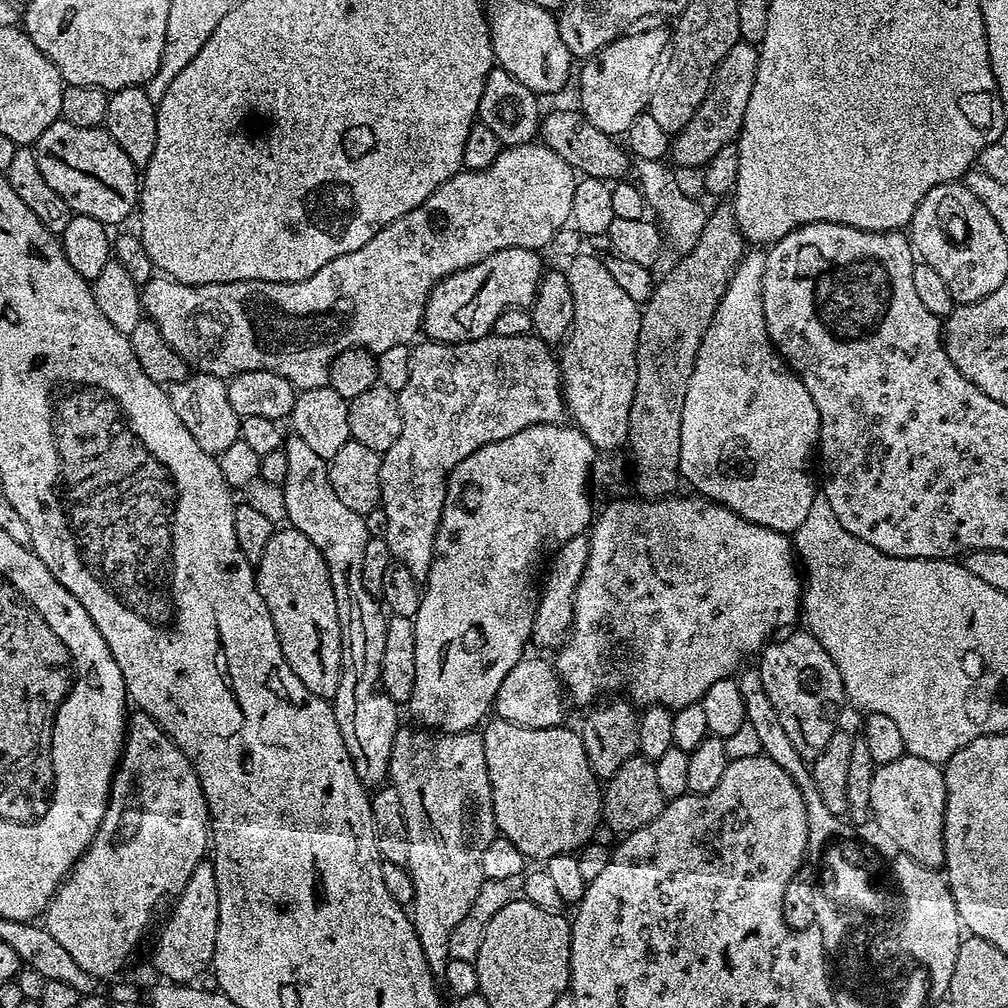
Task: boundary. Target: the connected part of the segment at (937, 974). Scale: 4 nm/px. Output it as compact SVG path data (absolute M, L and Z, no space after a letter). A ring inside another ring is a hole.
M903 854L894 861L896 880L900 883L902 897L902 948L912 952L913 961L928 969L927 985L933 1001L943 1001L948 995L950 978L954 974L954 962L958 958L962 925L960 915L954 906L952 891L943 871L927 868Z

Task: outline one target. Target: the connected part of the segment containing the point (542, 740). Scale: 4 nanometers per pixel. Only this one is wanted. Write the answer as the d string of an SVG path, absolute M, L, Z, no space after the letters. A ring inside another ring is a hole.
M492 718L482 728L496 831L503 839L514 842L514 846L518 846L518 850L522 850L529 861L547 862L554 854L579 852L595 837L592 835L596 827L602 824L601 781L586 758L579 731L575 727L568 727L531 728L509 720Z

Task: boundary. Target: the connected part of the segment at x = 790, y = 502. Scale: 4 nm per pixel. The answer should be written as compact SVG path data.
M764 250L745 251L698 346L694 374L690 374L690 386L686 386L686 402L682 406L680 475L693 493L734 510L734 514L758 526L794 534L806 522L806 514L810 514L810 506L818 495L814 453L820 438L820 419L810 390L802 386L796 373L774 351L766 330L762 278L766 274L767 257Z

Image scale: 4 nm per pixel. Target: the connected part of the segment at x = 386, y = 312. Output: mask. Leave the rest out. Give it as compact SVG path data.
M542 142L504 146L490 166L477 172L455 172L410 214L402 214L402 218L378 230L366 246L326 262L310 278L289 284L239 280L190 285L153 274L140 288L140 307L143 315L162 330L162 338L170 342L189 369L221 378L231 378L237 372L270 370L282 374L300 392L327 388L328 365L342 350L364 348L379 354L390 350L390 346L411 345L424 323L428 295L439 280L482 262L482 258L498 250L544 250L559 234L560 227L571 221L577 179L578 173Z

